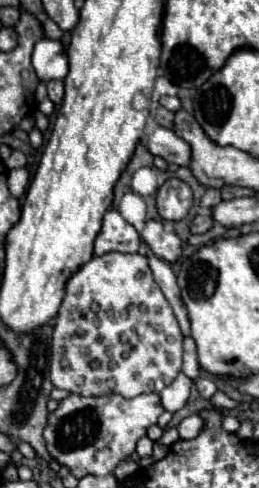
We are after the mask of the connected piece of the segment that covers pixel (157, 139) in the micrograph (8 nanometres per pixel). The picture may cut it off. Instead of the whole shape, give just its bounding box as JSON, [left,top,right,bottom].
[145,126,189,166]

